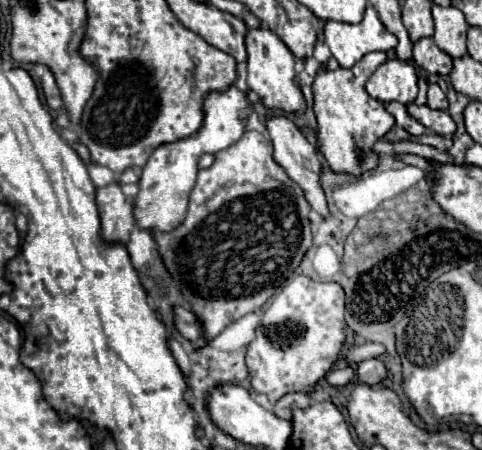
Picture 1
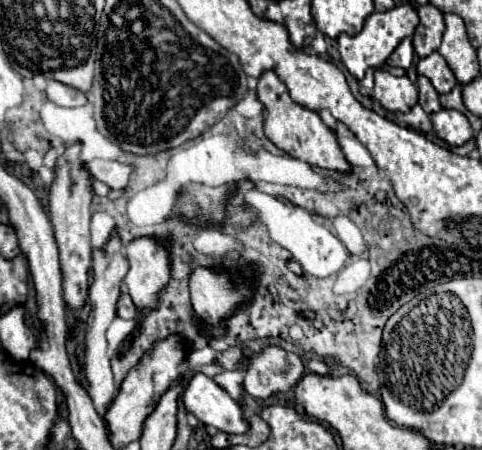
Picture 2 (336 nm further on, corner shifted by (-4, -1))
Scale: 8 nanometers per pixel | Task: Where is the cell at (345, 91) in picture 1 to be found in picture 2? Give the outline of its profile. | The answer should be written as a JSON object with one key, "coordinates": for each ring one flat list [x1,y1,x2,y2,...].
{"coordinates":[[406,37,398,47,396,51,390,55,388,59,388,65,390,67,400,67,407,70,414,61,414,47,412,47,412,39]]}

